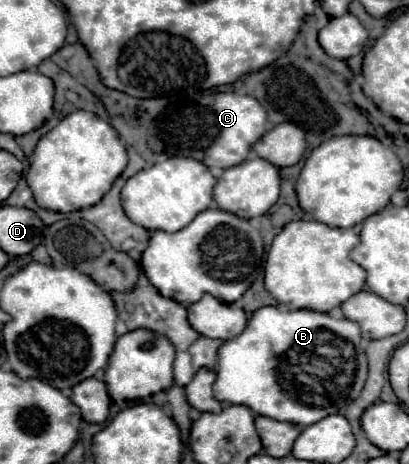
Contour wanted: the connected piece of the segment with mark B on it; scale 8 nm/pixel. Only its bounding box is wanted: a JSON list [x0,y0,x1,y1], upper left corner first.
[213,309,367,427]

